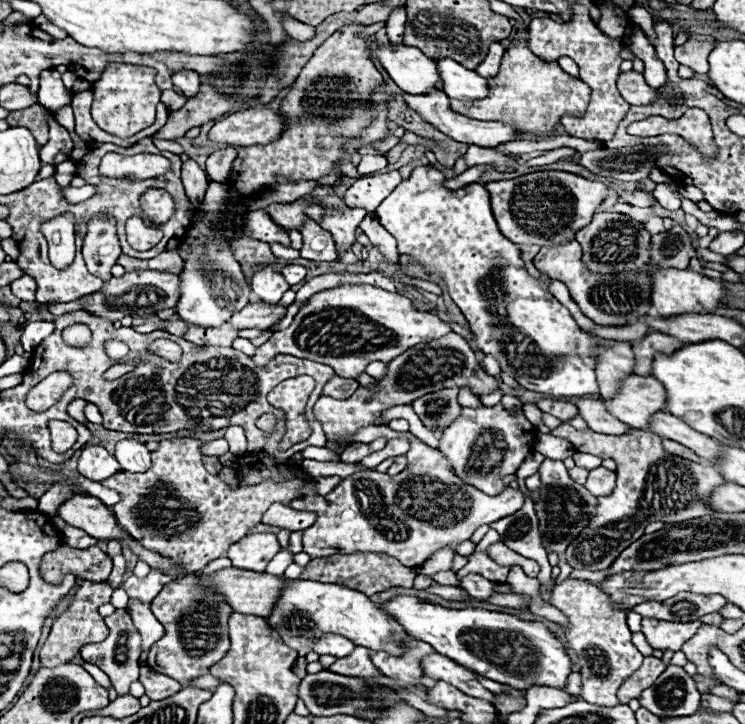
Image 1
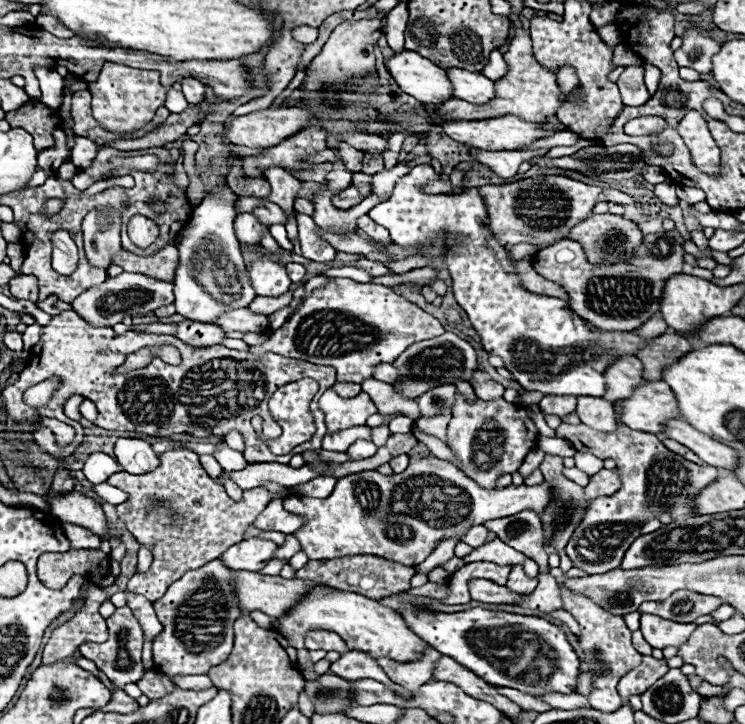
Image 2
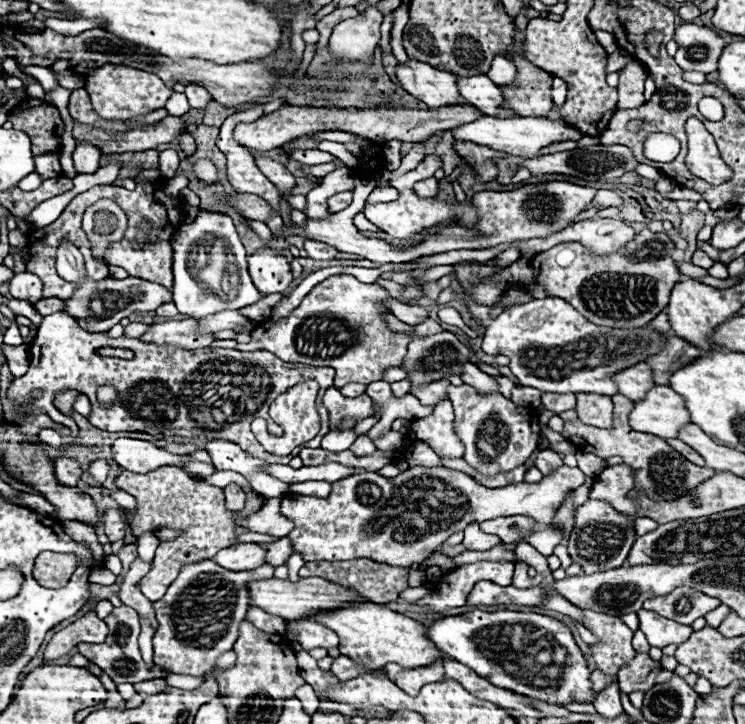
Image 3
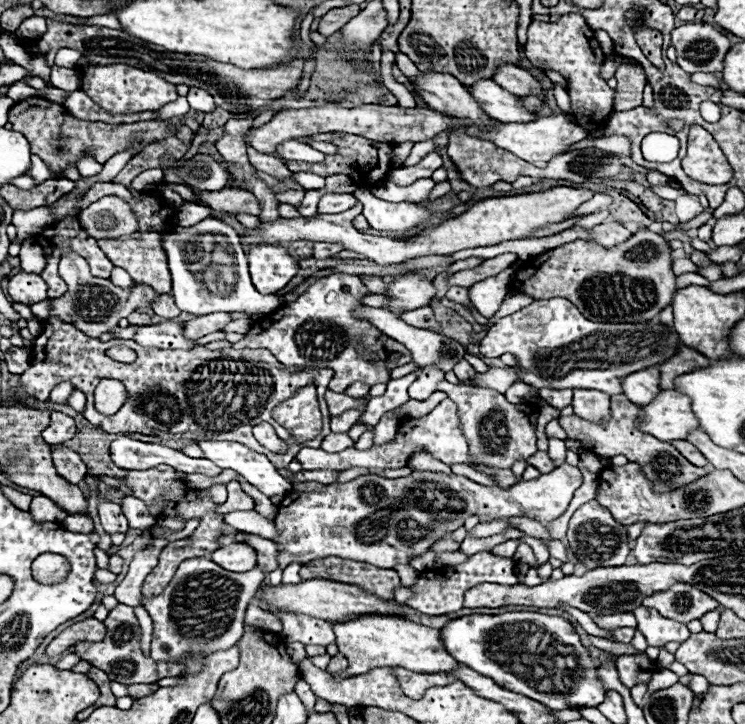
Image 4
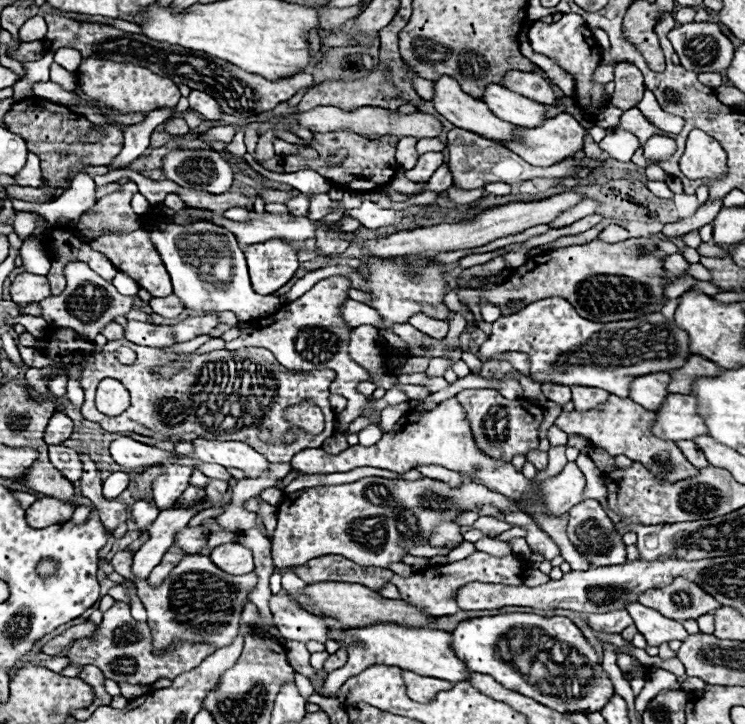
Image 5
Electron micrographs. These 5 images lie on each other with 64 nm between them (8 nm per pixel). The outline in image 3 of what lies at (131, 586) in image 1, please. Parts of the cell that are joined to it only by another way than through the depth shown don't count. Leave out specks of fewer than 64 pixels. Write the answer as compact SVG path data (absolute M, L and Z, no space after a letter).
M170 464L160 466L158 470L152 470L146 474L134 474L134 472L124 470L120 476L114 478L114 484L120 490L126 490L128 494L132 494L136 498L136 508L134 508L134 514L130 516L130 530L134 532L136 538L140 538L146 532L154 534L162 528L182 530L182 534L178 538L160 542L150 572L144 578L140 578L140 582L136 584L140 588L140 592L152 602L156 602L164 596L166 588L176 580L182 566L192 564L192 562L212 560L222 548L236 544L238 524L236 524L236 520L230 520L230 518L252 516L264 504L262 494L248 492L246 504L242 510L238 510L238 512L226 510L226 498L224 498L222 488L210 486L208 482L194 478L184 468L170 466Z

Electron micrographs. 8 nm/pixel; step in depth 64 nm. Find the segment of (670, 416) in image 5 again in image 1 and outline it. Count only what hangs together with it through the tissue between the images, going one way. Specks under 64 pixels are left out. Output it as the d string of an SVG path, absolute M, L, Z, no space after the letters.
M630 374L626 376L624 380L618 382L618 394L612 396L610 400L604 400L602 402L606 404L606 410L622 420L624 424L636 428L636 430L646 430L648 428L648 422L650 422L650 416L654 412L660 412L660 410L666 410L666 392L662 388L662 384L658 384L658 380L654 380L652 376L644 378L644 376L638 376L638 374Z

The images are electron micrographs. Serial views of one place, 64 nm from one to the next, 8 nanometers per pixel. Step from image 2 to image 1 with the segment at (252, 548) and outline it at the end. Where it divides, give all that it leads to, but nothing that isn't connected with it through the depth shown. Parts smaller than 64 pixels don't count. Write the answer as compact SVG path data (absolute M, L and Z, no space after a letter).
M260 532L260 534L244 536L242 540L238 540L238 544L232 544L232 548L228 550L228 558L232 560L234 568L264 572L268 562L278 552L280 552L280 544L276 534Z

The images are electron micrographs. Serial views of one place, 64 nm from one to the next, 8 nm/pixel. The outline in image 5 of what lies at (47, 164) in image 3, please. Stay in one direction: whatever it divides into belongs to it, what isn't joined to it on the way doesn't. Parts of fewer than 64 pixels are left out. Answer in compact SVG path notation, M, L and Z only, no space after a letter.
M36 154L28 156L26 168L22 168L22 172L18 176L14 176L18 180L20 186L42 186L42 170L40 170L40 160Z

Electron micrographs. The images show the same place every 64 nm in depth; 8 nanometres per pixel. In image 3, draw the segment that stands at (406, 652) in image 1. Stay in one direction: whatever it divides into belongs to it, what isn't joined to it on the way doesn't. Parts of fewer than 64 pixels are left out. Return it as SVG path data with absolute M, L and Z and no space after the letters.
M434 660L430 666L424 666L424 668L402 668L398 664L386 664L384 670L386 670L388 678L410 696L416 696L420 692L420 688L426 684L444 680L440 660Z

